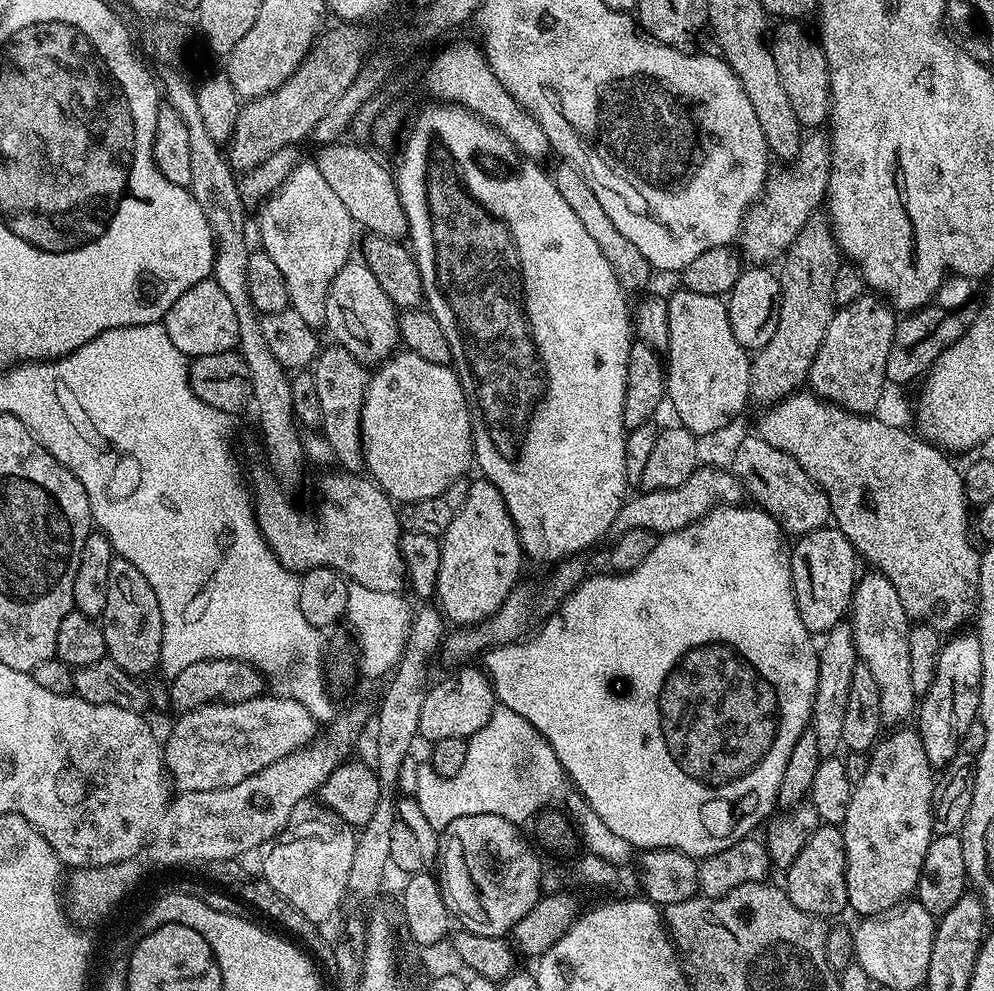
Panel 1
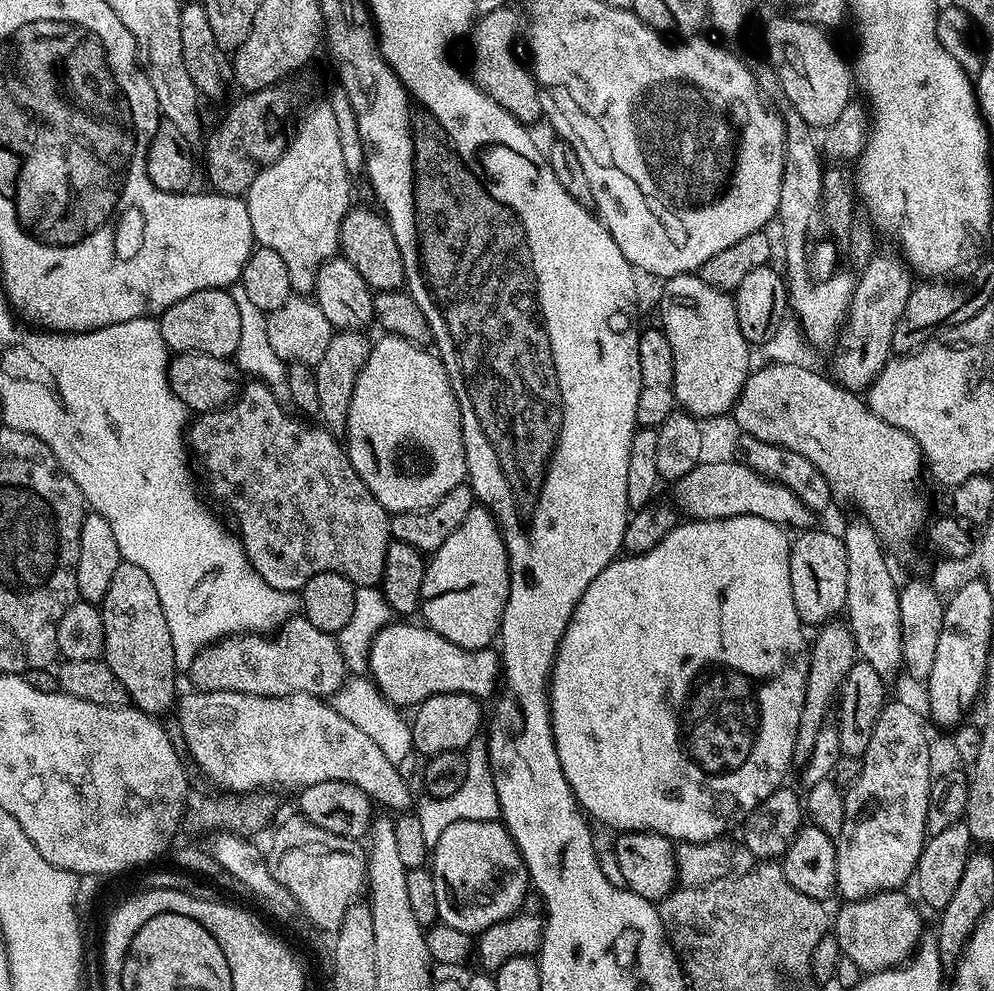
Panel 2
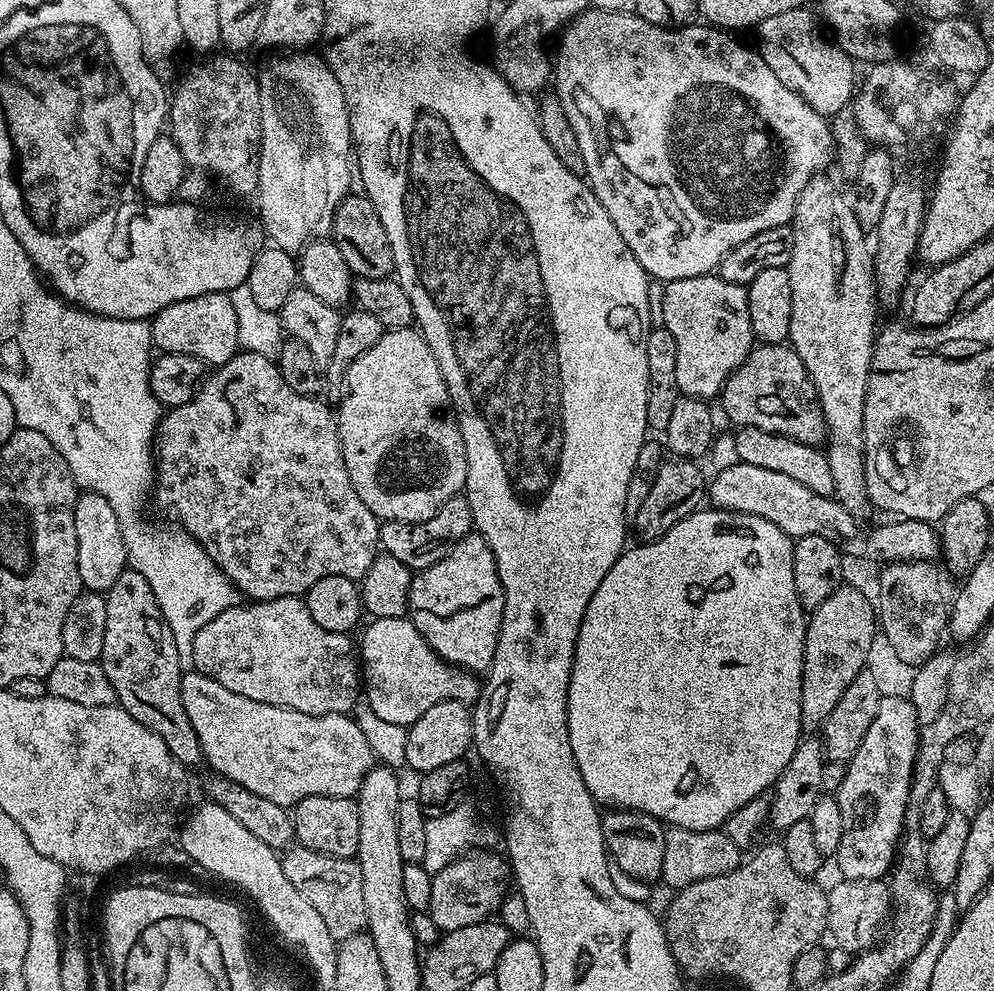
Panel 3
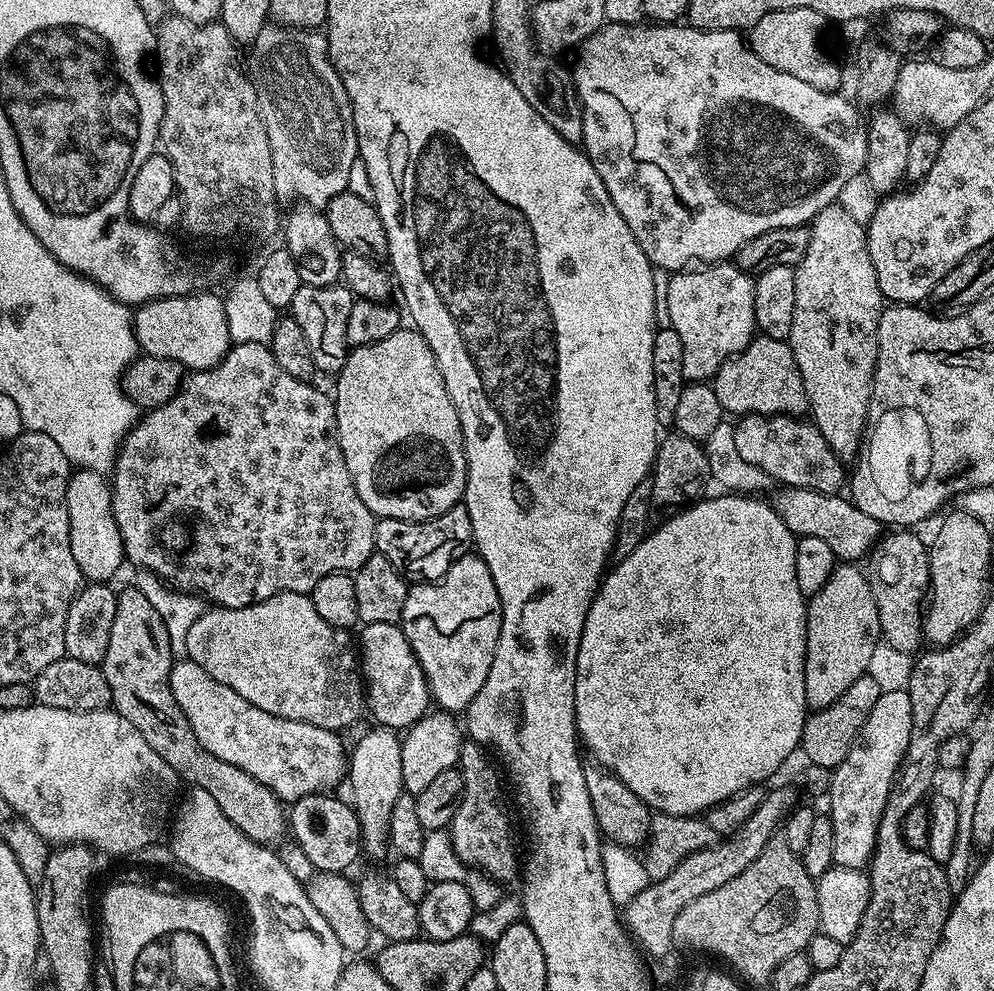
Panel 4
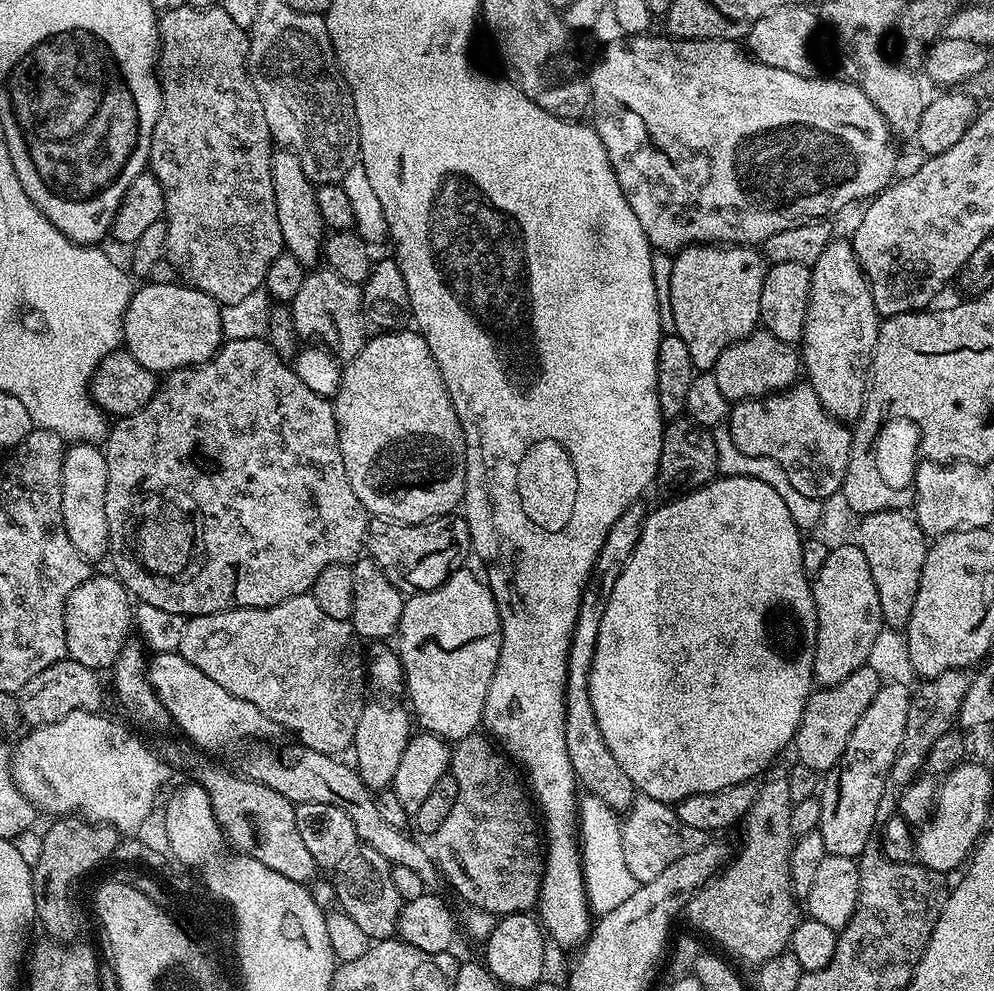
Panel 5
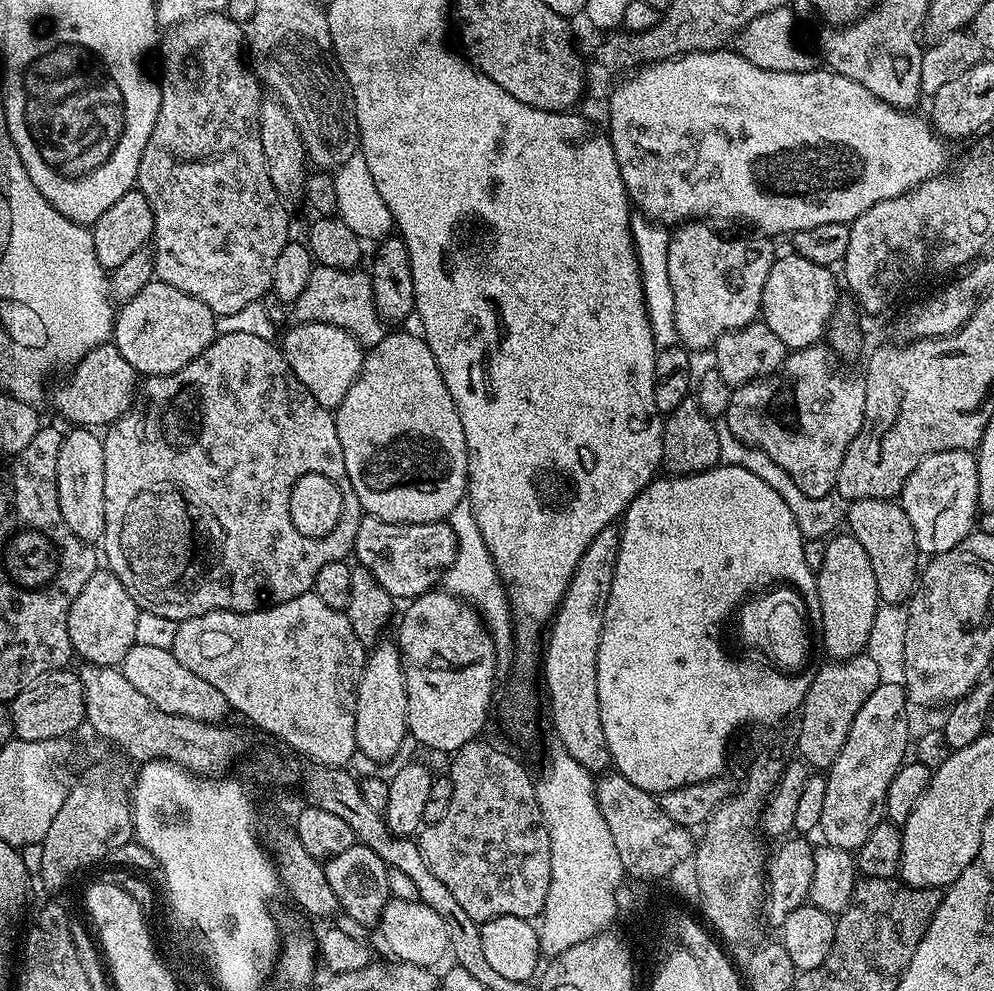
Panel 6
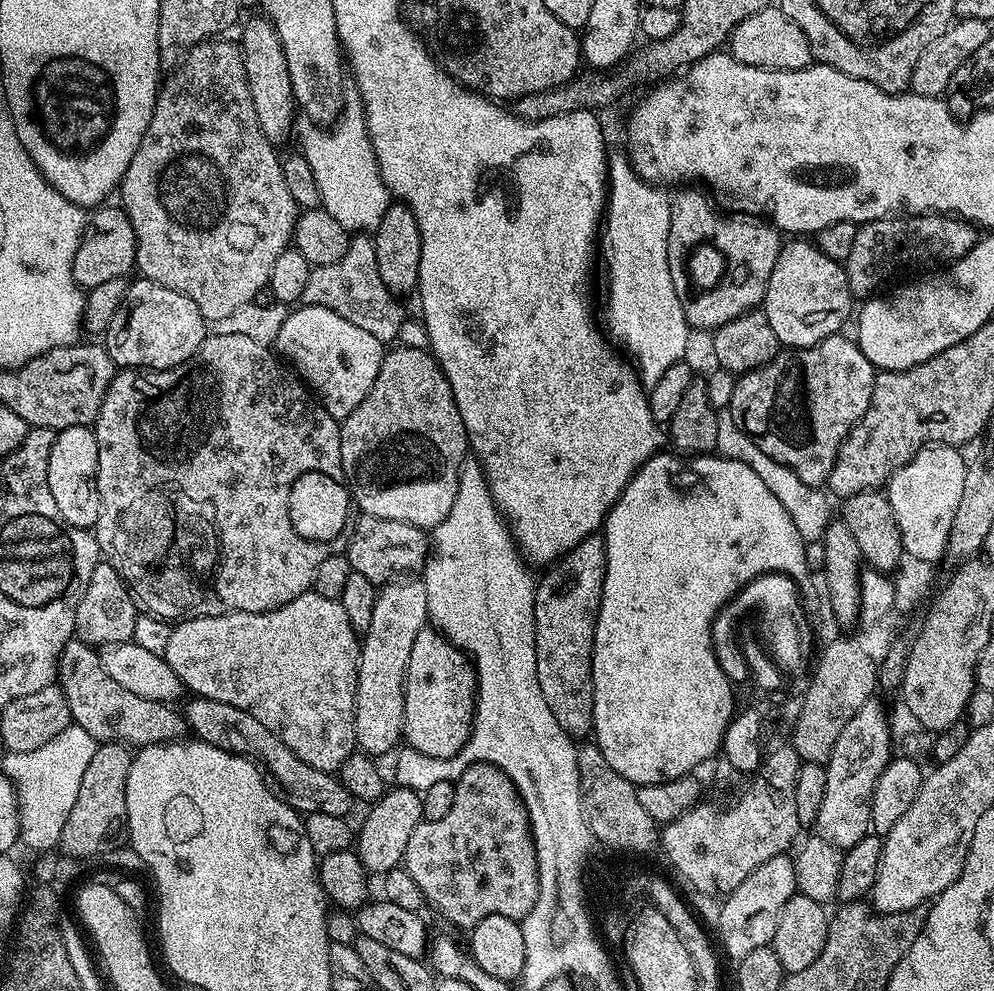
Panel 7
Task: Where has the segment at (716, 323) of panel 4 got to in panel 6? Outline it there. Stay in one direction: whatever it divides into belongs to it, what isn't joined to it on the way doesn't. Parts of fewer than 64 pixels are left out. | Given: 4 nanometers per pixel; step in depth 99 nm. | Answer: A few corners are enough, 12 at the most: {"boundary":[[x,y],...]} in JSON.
{"boundary":[[708,222],[671,233],[674,326],[689,350],[760,316],[773,241]]}

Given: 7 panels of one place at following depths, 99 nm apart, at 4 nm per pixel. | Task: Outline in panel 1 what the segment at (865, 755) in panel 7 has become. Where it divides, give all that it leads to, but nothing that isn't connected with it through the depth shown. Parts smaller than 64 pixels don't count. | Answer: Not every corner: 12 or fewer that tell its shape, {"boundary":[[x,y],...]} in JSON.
{"boundary":[[900,726],[868,756],[842,825],[848,908],[915,893],[934,766]]}

